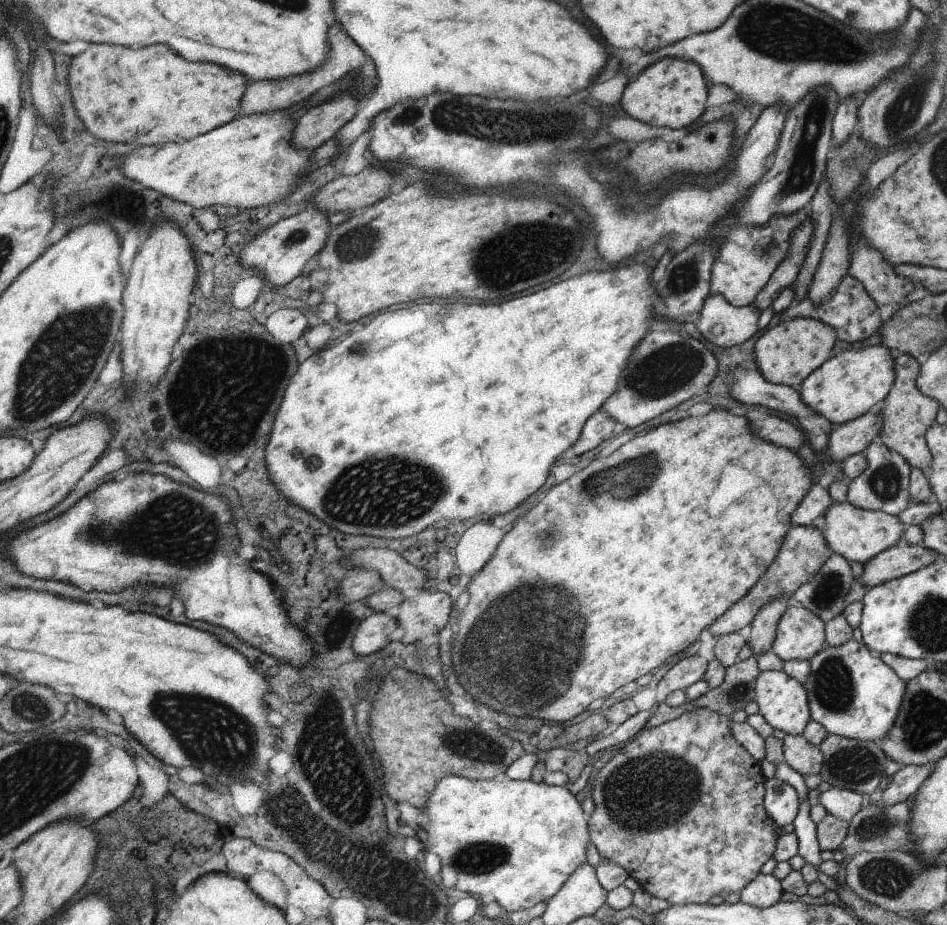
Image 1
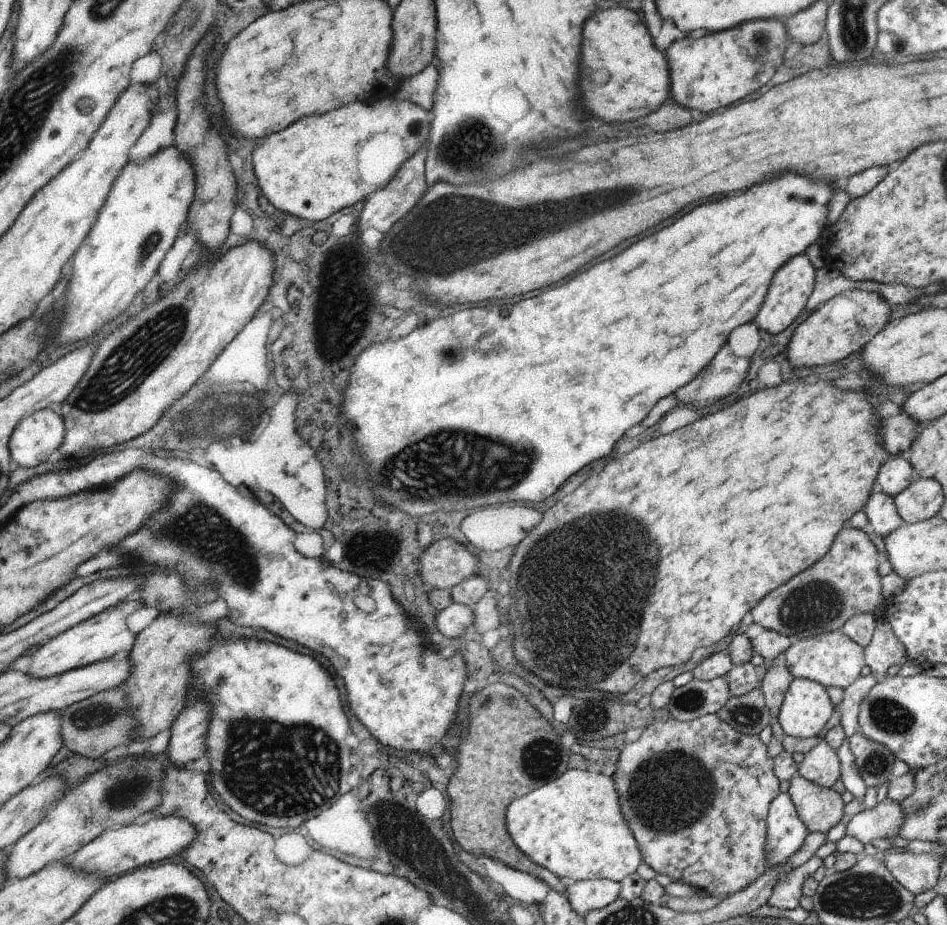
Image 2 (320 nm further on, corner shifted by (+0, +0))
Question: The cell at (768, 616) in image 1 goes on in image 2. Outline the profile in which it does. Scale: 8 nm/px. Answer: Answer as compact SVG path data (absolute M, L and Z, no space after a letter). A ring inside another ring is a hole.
M783 657L773 660L773 664L761 682L771 718L778 718L786 691L794 679L795 676L789 671Z

